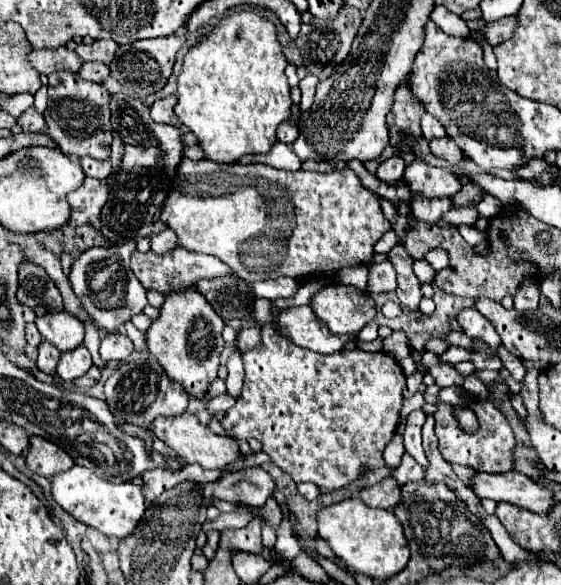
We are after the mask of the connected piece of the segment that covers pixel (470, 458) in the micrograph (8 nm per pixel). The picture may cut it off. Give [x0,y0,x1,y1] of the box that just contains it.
[435,396,514,472]

